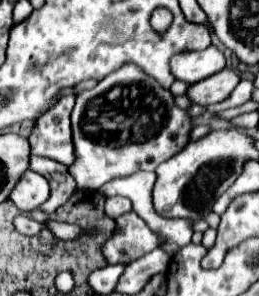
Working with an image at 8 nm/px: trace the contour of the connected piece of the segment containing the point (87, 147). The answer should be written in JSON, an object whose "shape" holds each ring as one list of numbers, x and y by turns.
{"shape":[[131,62,105,76,95,88,81,92,75,100,71,122,77,160,69,166,69,174,75,178,79,190,97,190,105,182,135,174,137,170,155,170,161,162,169,160,187,146,193,128,189,112,175,104,171,90,163,88,159,82,155,82,155,78,149,78,139,66]]}

